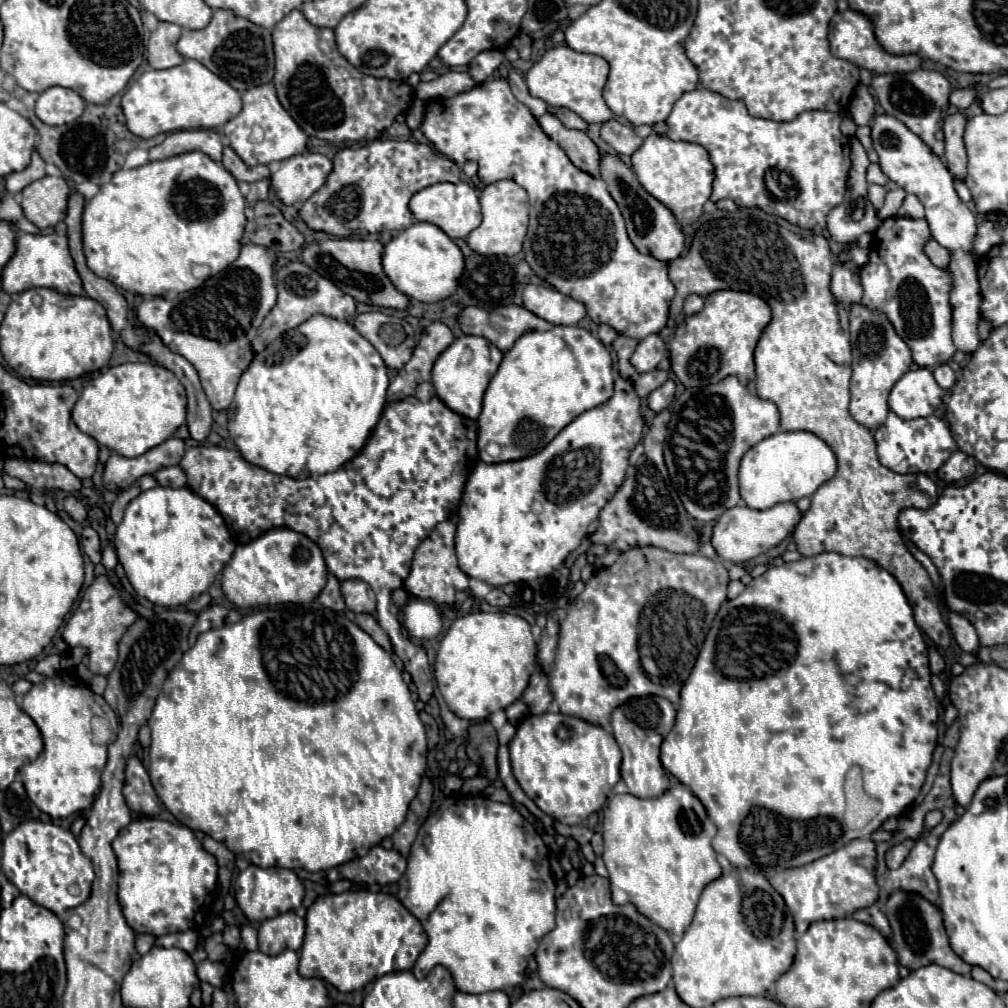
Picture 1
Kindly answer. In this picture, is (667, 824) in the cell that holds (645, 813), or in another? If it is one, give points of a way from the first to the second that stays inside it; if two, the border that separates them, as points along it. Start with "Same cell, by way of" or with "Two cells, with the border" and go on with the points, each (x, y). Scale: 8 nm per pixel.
Same cell, by way of (655, 823)

